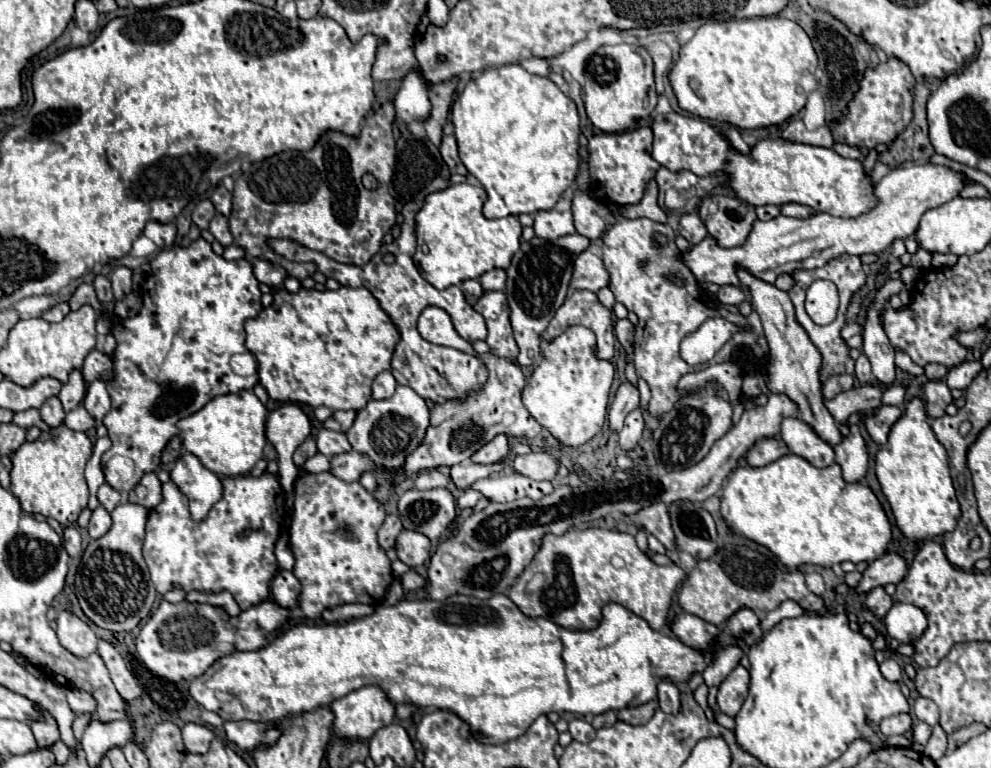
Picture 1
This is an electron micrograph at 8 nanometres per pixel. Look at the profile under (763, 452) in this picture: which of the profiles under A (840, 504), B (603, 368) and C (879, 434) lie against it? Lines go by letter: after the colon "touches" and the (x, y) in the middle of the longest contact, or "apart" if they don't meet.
A: touches (767, 463)
B: apart
C: apart

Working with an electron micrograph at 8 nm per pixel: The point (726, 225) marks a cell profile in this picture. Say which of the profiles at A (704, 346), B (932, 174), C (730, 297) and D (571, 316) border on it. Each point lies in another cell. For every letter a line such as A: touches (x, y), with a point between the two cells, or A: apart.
A: apart
B: touches (735, 245)
C: apart
D: apart

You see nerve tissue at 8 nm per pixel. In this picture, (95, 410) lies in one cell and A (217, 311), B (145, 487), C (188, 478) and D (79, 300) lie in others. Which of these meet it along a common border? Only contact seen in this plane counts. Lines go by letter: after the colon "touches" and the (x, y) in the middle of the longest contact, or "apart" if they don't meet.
A: touches (110, 401)
B: apart
C: apart
D: apart

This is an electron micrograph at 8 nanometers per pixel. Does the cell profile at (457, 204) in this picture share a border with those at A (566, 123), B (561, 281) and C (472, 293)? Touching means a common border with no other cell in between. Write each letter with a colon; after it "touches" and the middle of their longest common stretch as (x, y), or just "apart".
A: touches (485, 201)
B: touches (513, 255)
C: touches (468, 279)

